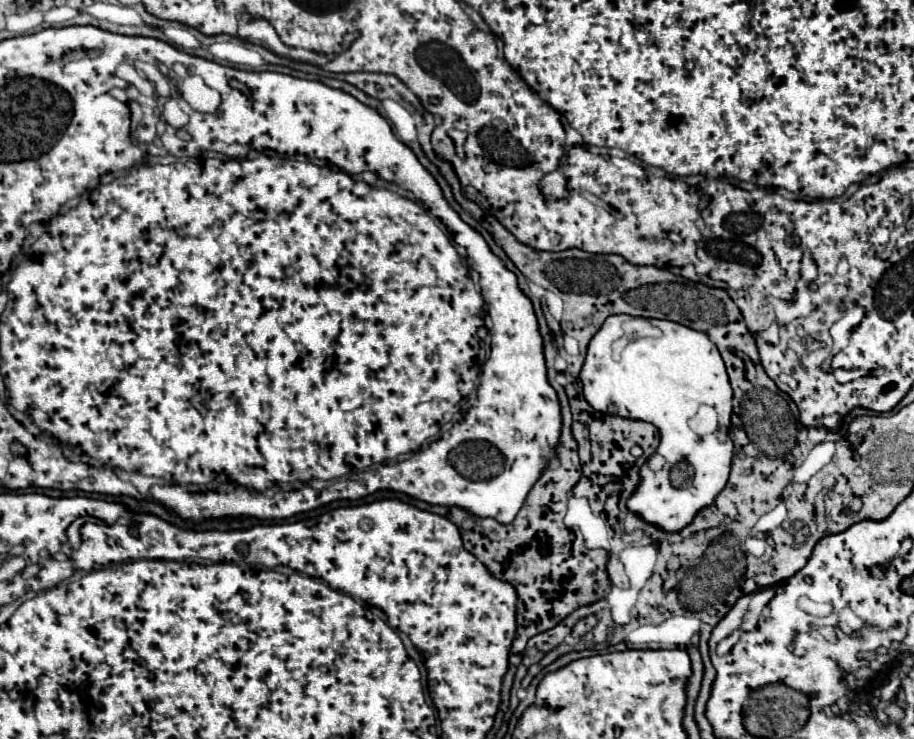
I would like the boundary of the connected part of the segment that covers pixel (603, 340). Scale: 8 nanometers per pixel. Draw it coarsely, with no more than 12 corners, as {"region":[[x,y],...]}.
{"region":[[611,315],[581,381],[599,413],[659,429],[627,509],[677,533],[727,483],[733,389],[705,333]]}

